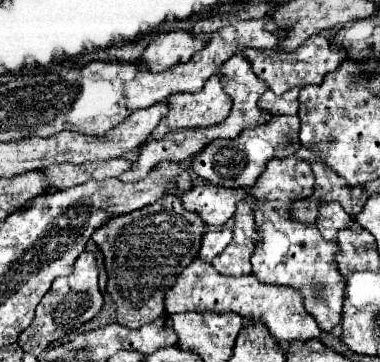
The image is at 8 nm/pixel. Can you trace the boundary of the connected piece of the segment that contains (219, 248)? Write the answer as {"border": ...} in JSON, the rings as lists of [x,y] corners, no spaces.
{"border":[[[230,225],[220,227],[220,229],[210,229],[204,237],[202,237],[202,245],[200,245],[200,253],[198,257],[206,263],[210,263],[216,255],[220,255],[226,245],[232,241],[232,229]]]}

